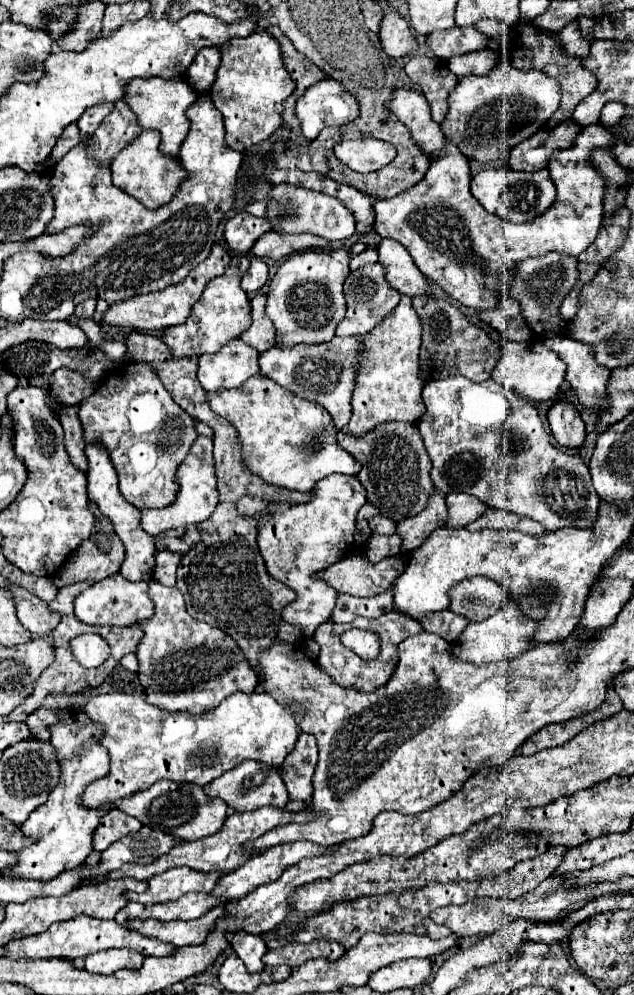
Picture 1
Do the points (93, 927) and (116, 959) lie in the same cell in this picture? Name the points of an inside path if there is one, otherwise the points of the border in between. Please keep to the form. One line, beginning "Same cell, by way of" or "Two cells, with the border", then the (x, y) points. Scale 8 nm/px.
Two cells, with the border (81, 961), (90, 954), (120, 948), (127, 948), (128, 950), (140, 952), (140, 954), (142, 954), (142, 956), (145, 957)

